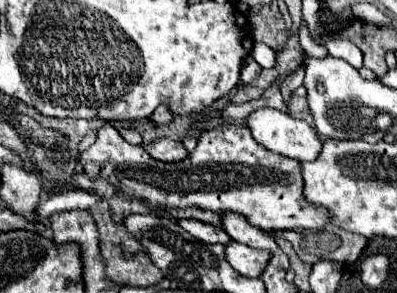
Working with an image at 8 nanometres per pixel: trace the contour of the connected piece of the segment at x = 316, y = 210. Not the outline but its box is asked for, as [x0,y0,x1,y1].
[78,126,330,232]

